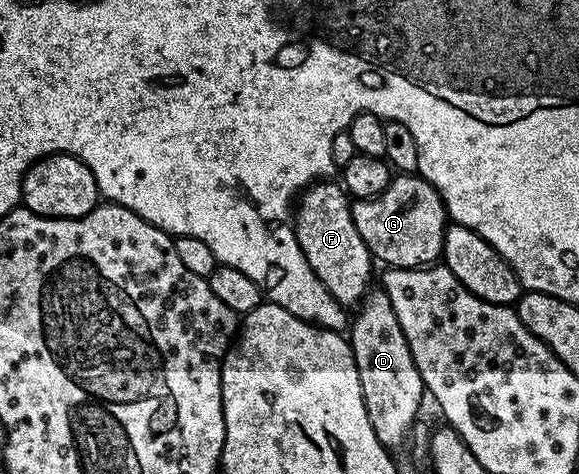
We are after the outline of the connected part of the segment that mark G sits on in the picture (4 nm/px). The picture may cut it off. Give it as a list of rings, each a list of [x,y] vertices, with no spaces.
[[[404,173],[391,176],[388,187],[383,193],[375,197],[359,197],[351,200],[350,210],[352,223],[356,223],[356,231],[360,231],[360,239],[364,239],[375,262],[383,261],[383,266],[391,269],[417,269],[429,267],[441,258],[448,224],[446,204],[443,203],[442,196],[421,175]]]

